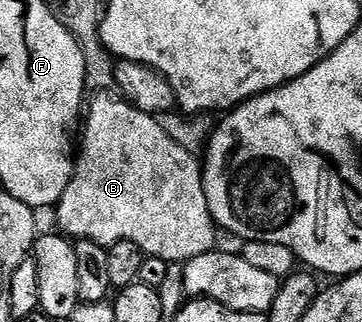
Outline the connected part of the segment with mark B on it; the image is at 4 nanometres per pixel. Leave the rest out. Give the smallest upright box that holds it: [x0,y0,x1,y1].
[56,92,216,263]

